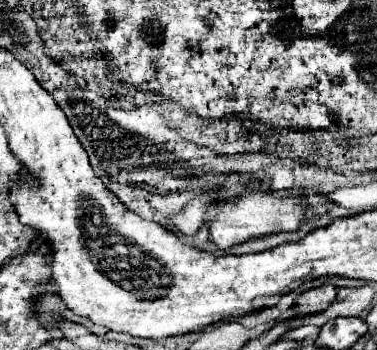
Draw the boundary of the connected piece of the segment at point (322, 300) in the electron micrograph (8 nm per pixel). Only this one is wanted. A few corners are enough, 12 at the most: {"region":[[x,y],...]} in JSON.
{"region":[[329,283],[297,297],[299,313],[321,313],[335,301]]}

